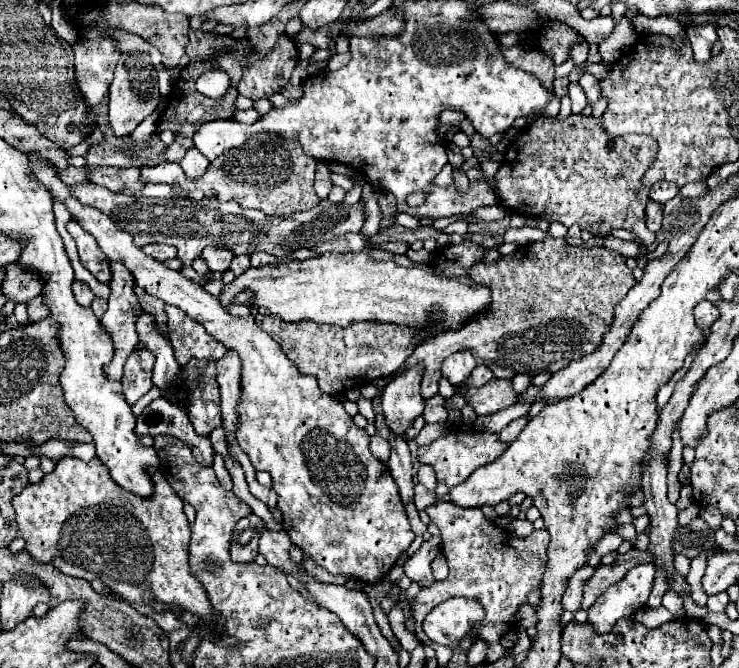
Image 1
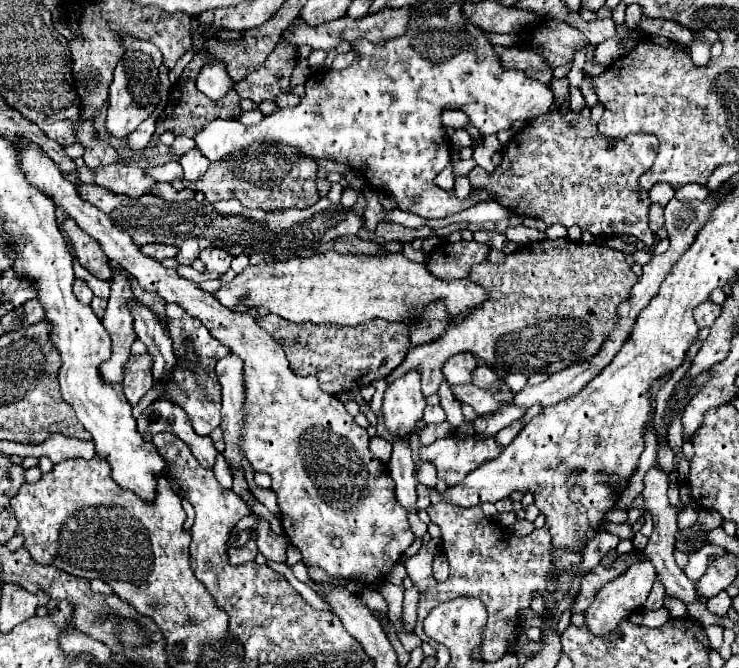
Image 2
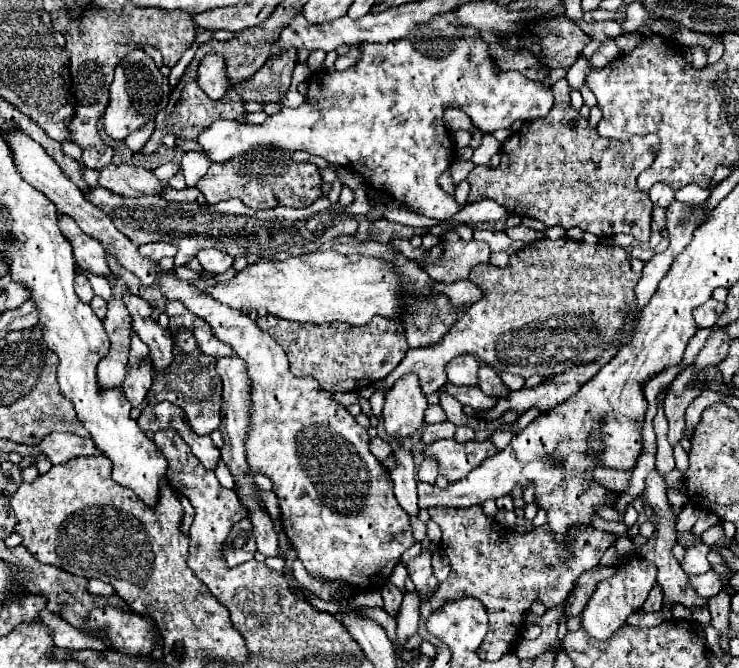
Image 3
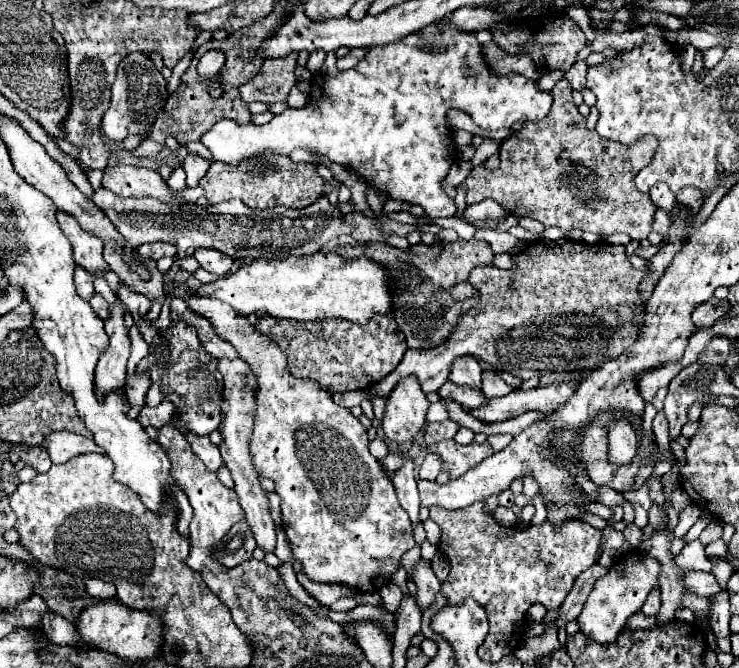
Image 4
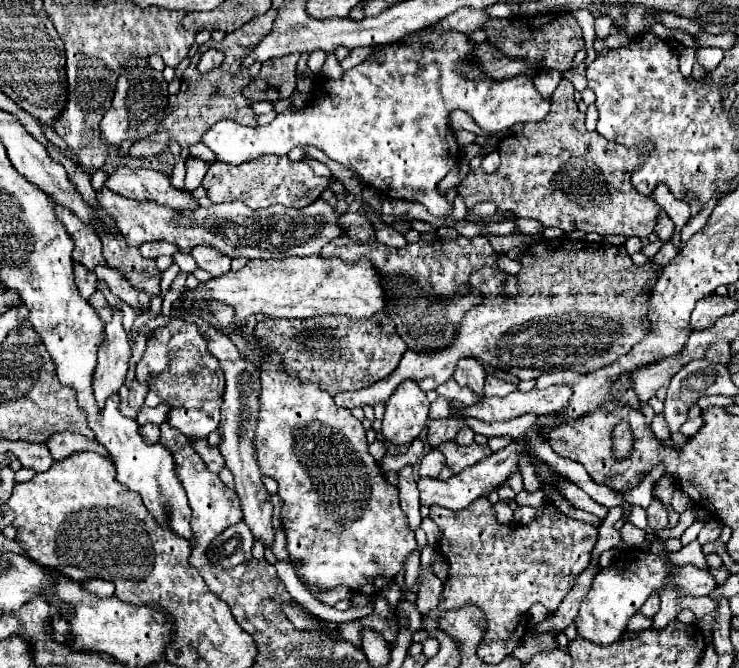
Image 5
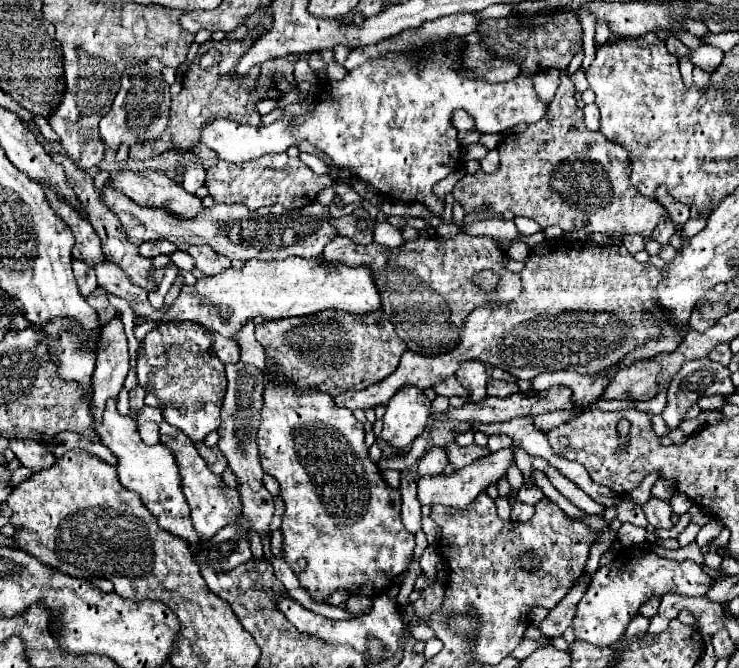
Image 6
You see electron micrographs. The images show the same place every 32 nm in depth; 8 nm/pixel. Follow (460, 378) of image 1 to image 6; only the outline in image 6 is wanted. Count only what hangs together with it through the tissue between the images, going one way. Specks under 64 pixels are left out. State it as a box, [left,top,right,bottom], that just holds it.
[456,360,488,402]

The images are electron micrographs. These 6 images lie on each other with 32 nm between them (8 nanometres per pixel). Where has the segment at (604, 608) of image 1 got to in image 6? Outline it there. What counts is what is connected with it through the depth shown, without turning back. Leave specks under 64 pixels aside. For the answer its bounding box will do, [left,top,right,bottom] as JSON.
[572,548,710,646]

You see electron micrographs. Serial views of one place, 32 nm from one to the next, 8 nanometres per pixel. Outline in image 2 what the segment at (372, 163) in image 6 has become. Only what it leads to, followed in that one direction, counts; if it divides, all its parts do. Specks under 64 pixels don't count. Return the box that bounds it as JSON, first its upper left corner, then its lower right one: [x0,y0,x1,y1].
[194,4,554,218]

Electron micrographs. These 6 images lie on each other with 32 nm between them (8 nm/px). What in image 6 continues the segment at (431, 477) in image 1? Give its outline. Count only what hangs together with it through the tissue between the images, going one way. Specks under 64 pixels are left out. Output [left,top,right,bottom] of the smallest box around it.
[418,446,448,476]

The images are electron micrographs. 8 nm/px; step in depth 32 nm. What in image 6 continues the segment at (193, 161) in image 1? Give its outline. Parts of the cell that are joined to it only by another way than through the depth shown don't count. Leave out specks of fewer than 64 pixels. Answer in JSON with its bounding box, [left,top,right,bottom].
[184,160,206,194]

